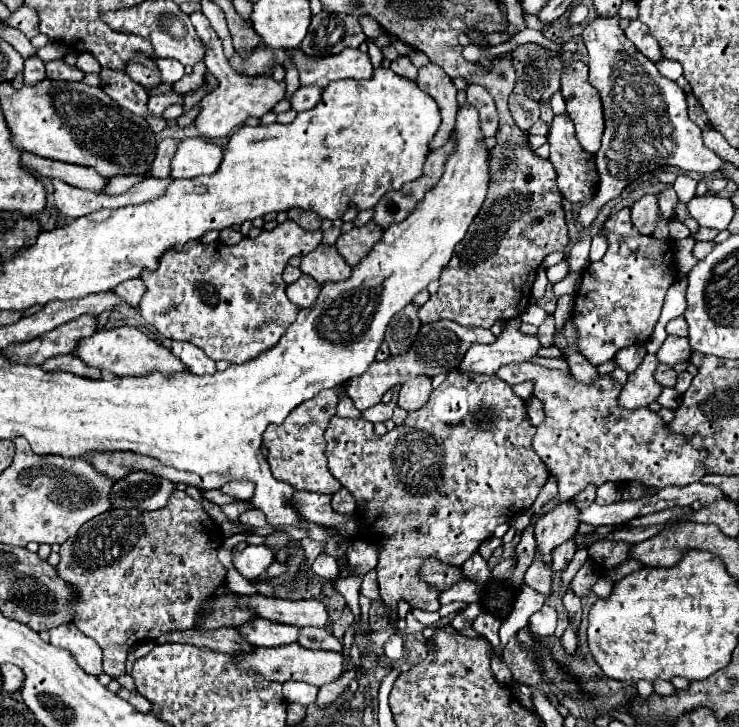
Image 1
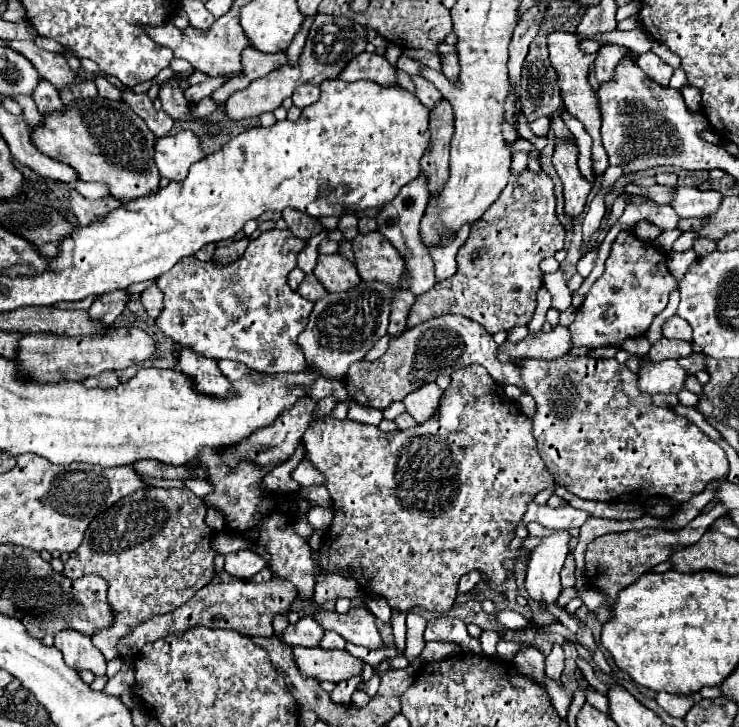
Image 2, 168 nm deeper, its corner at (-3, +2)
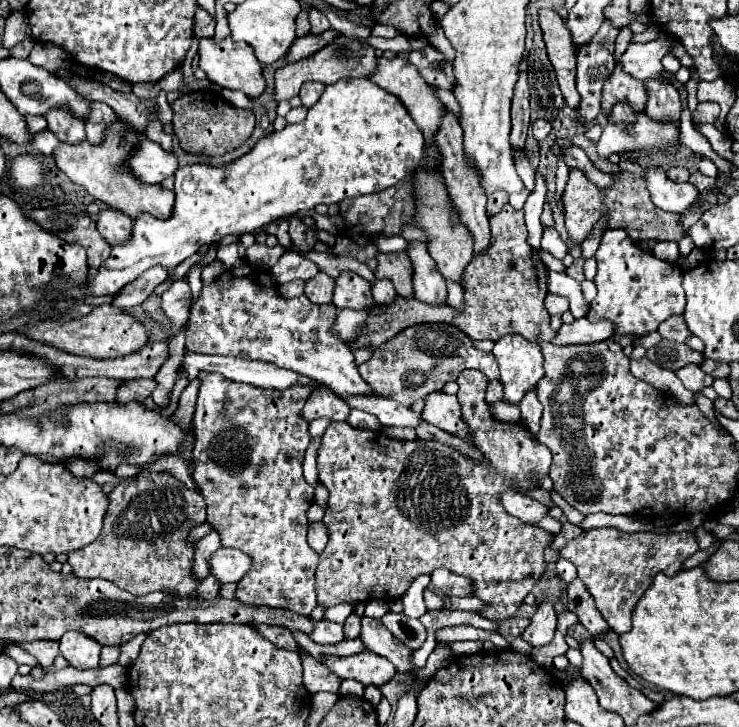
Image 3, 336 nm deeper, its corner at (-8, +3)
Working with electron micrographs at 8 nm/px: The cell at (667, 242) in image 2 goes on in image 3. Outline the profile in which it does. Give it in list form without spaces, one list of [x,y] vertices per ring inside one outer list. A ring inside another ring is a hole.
[[[659,242],[659,244],[653,248],[653,254],[655,254],[659,260],[677,262],[677,258],[679,258],[679,248],[677,248],[675,242]]]

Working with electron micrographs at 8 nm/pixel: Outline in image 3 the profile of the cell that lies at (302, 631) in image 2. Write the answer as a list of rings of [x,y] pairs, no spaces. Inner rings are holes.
[[[319,620],[319,622],[315,622],[313,636],[309,636],[309,638],[311,638],[313,642],[317,642],[317,644],[337,644],[337,642],[345,640],[343,624]]]

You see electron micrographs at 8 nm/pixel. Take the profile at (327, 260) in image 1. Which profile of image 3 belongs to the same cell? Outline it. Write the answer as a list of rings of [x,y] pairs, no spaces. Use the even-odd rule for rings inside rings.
[[[343,272],[335,280],[335,296],[333,304],[337,308],[351,308],[351,310],[367,310],[373,308],[371,284],[353,272]]]

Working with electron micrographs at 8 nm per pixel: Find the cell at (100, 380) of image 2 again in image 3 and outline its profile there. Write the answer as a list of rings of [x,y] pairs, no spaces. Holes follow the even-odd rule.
[[[127,380],[117,394],[119,404],[129,404],[129,402],[143,402],[151,396],[155,388],[155,380]]]

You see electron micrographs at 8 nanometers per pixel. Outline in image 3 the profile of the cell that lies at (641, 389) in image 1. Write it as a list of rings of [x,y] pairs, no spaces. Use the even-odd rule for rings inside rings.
[[[687,364],[685,368],[677,370],[677,376],[683,380],[685,388],[691,390],[691,392],[699,392],[699,390],[703,390],[705,386],[711,386],[711,384],[713,384],[713,376],[705,374],[705,372],[703,372],[699,366],[695,366],[695,364]]]

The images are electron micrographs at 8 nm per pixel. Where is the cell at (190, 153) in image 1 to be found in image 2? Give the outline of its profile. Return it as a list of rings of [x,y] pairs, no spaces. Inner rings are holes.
[[[180,131],[176,135],[160,137],[154,151],[154,161],[160,175],[170,181],[184,181],[190,165],[206,157],[198,135],[192,131]]]

